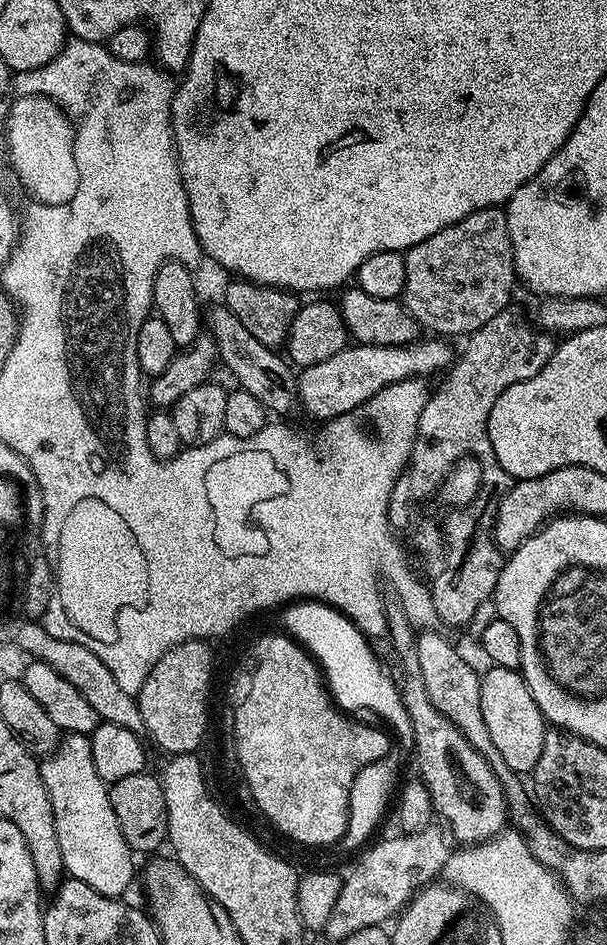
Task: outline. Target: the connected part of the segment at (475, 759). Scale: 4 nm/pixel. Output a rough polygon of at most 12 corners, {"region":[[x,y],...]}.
{"region":[[385,603],[418,776],[460,846],[500,835],[508,801],[488,759],[426,694],[418,632]]}

